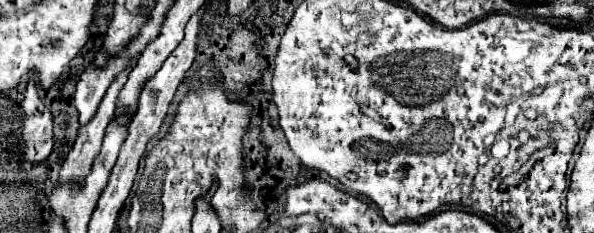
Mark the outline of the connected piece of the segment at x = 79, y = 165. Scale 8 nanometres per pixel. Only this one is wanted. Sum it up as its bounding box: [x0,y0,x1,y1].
[60,56,138,184]

